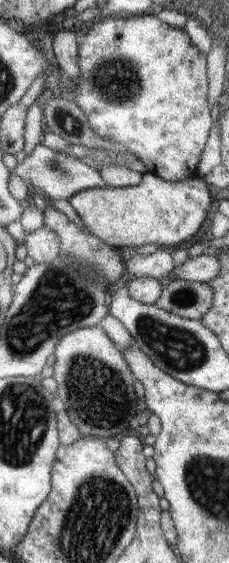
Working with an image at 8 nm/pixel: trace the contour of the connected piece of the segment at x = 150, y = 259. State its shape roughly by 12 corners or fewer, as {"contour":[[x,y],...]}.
{"contour":[[161,249],[134,254],[124,262],[136,278],[169,280],[174,268],[170,254]]}

